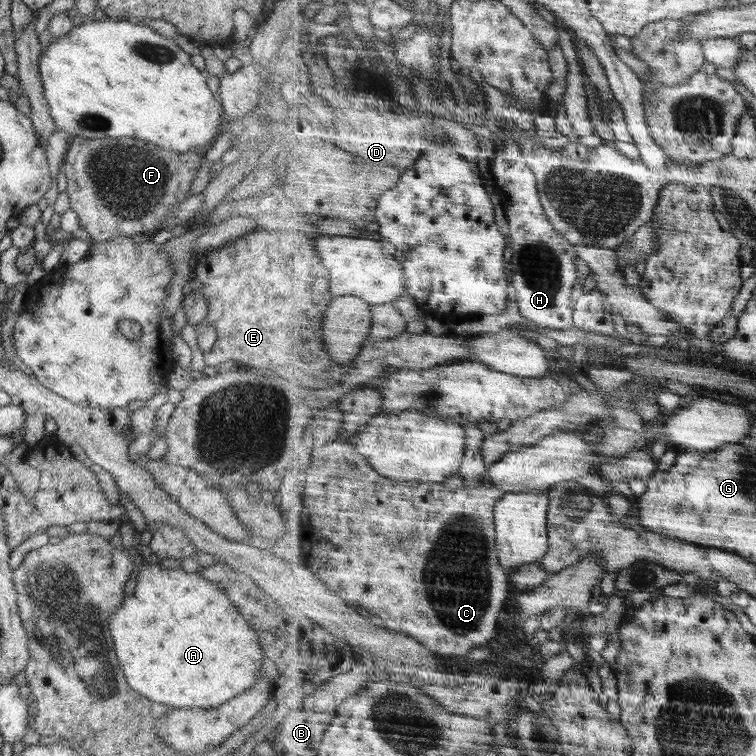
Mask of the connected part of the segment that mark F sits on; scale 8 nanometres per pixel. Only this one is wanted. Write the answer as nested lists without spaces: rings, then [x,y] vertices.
[[[82,138],[70,139],[68,153],[62,163],[67,178],[66,193],[70,199],[71,209],[78,213],[80,225],[94,241],[114,239],[116,236],[160,233],[160,224],[168,210],[176,203],[191,195],[192,181],[202,169],[204,154],[191,151],[185,154],[170,152],[159,148],[156,144],[124,138],[122,140],[122,156],[120,156],[120,140],[116,138]]]

